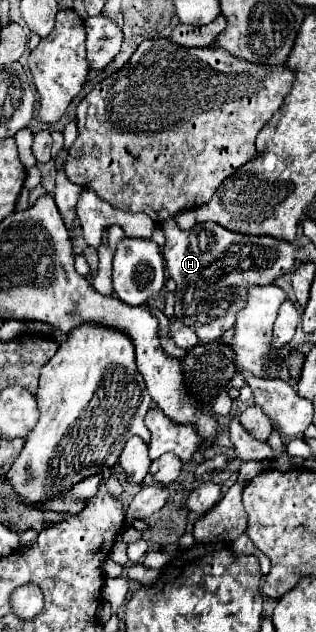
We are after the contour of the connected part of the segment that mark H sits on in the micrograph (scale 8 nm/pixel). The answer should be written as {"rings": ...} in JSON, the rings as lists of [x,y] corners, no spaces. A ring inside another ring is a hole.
{"rings":[[[167,219],[163,229],[167,237],[163,247],[167,273],[177,283],[175,317],[191,327],[201,343],[211,343],[233,327],[251,285],[271,285],[295,265],[297,247],[275,237],[233,233],[217,223],[197,223],[183,231],[173,219]]]}

